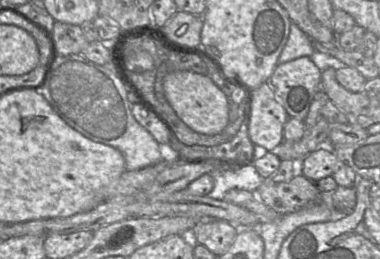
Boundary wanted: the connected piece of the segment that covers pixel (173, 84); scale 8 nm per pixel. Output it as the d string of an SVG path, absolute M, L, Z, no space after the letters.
M190 71L170 72L163 78L163 90L177 116L193 131L216 135L227 126L229 119L227 97L208 76Z

